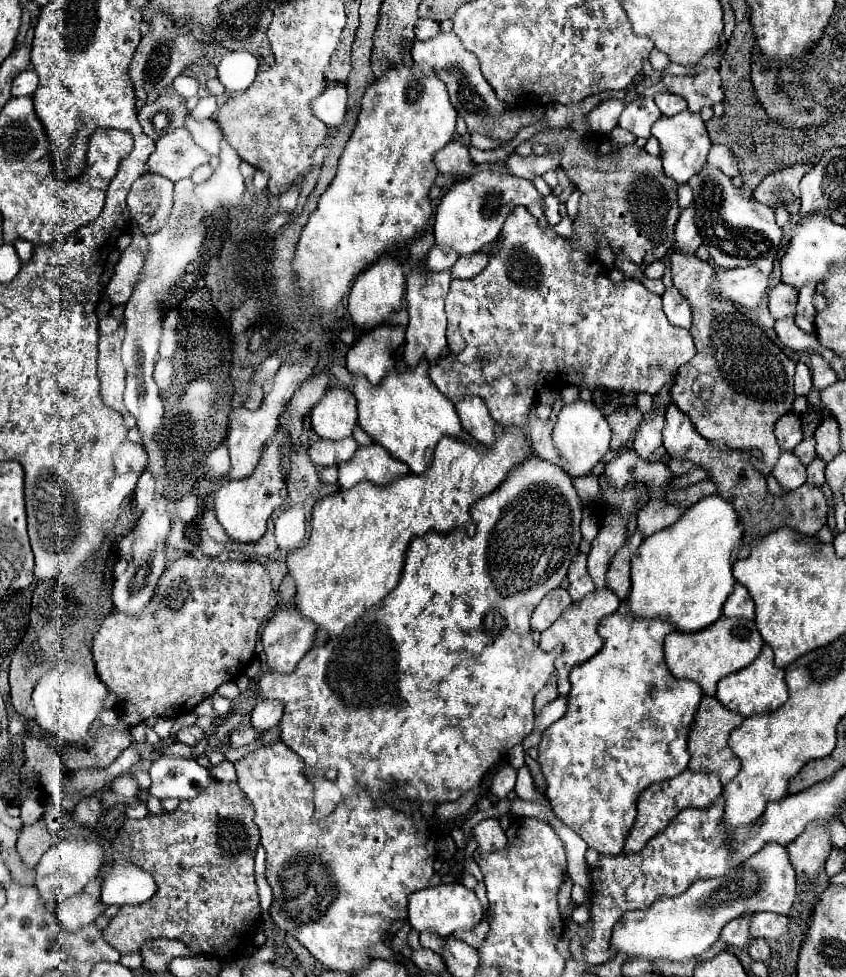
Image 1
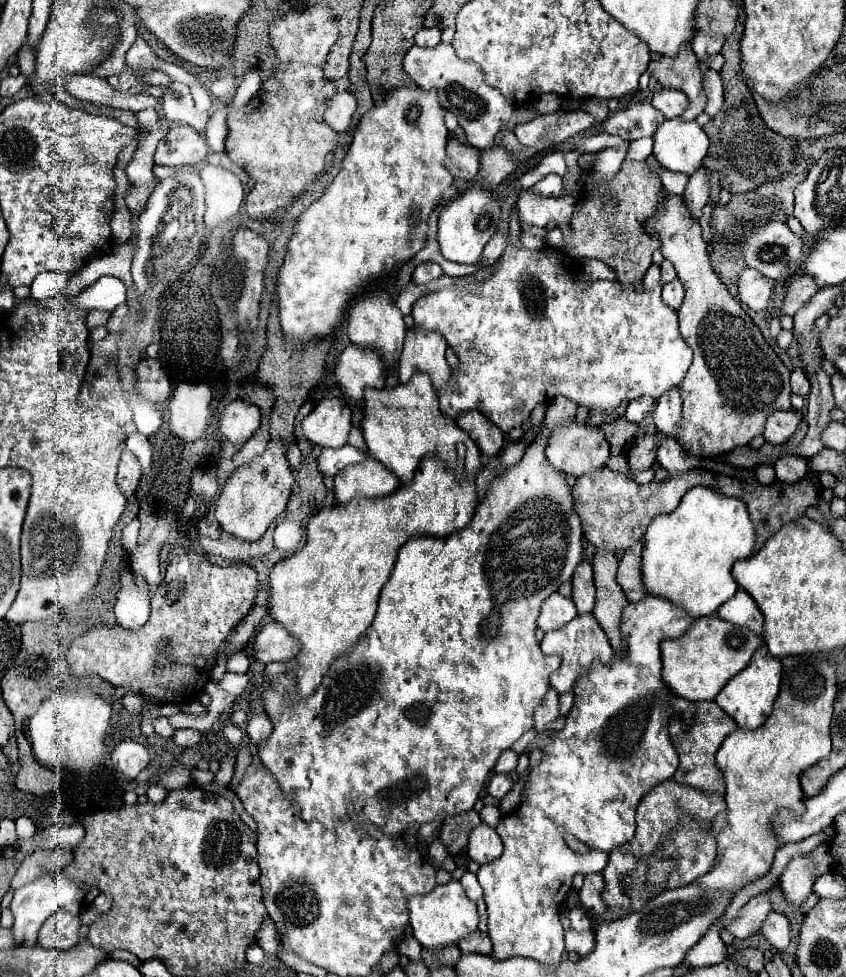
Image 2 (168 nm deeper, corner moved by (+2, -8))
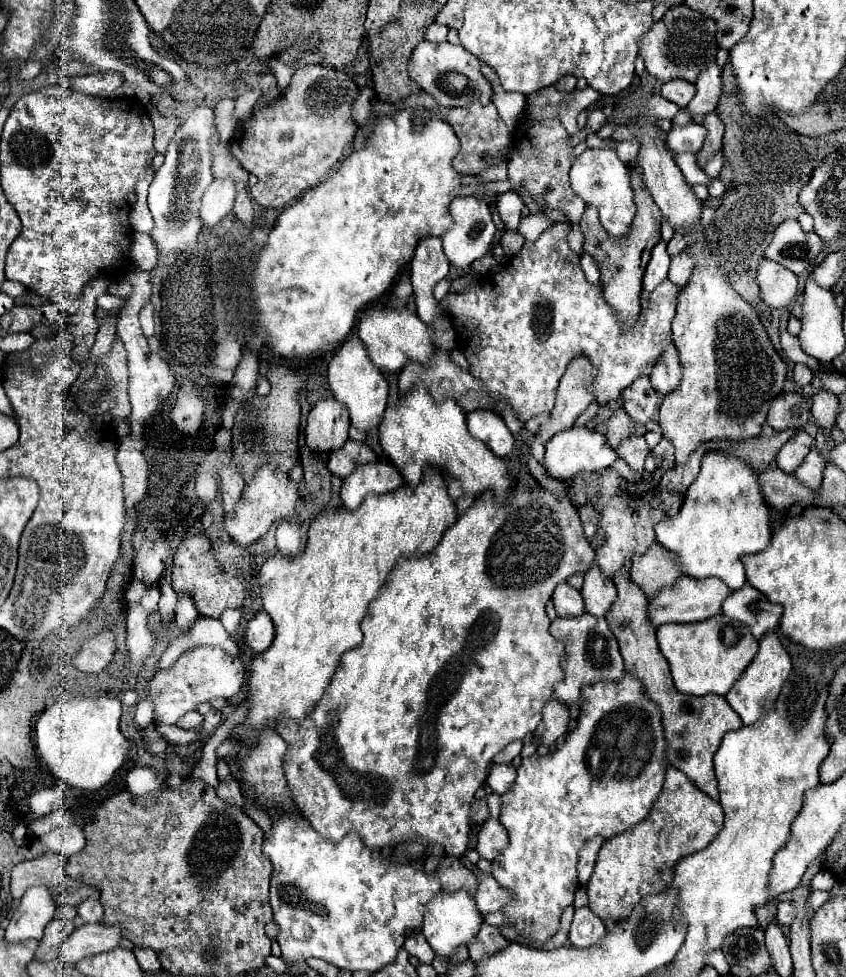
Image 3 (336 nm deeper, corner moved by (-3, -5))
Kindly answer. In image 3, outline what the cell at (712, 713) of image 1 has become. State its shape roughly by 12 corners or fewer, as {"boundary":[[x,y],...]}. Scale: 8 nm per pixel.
{"boundary":[[624,569],[606,621],[662,711],[670,765],[718,801],[712,757],[742,727],[720,695],[674,689],[646,595]]}

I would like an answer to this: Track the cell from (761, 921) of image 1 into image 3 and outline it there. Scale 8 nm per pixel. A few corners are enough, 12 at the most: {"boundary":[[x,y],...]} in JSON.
{"boundary":[[790,901],[778,903],[776,923],[790,925],[794,907]]}

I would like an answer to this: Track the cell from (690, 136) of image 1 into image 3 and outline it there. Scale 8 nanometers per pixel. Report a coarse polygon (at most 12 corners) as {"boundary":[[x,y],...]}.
{"boundary":[[692,121],[672,127],[666,145],[672,153],[698,153],[706,127]]}

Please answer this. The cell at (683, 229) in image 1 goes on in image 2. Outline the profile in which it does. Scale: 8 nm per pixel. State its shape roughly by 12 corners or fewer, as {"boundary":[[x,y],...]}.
{"boundary":[[709,170],[689,176],[683,192],[695,218],[709,202]]}

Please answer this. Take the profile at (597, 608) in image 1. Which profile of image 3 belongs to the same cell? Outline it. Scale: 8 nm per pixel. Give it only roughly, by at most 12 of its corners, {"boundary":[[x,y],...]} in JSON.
{"boundary":[[556,617],[566,647],[554,697],[576,705],[580,689],[624,675],[604,617]]}

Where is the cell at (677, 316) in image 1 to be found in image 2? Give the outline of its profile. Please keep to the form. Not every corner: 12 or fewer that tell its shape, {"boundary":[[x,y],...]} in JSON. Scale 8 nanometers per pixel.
{"boundary":[[673,278],[663,286],[663,300],[679,310],[683,302],[683,284]]}

